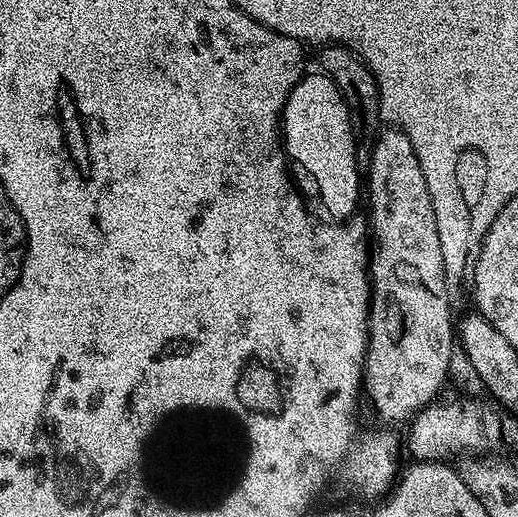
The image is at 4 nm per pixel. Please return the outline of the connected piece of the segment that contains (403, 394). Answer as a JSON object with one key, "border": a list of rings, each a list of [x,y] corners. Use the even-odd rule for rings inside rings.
{"border":[[[395,127],[385,128],[385,132],[379,137],[374,145],[372,153],[372,170],[366,173],[366,201],[370,203],[370,219],[368,226],[370,230],[370,241],[374,246],[374,252],[370,257],[370,280],[372,282],[372,303],[368,306],[368,355],[364,359],[364,383],[363,392],[366,394],[366,401],[372,404],[376,412],[377,422],[385,426],[395,426],[395,421],[407,422],[416,416],[420,410],[431,405],[437,400],[439,391],[448,381],[448,368],[452,362],[454,352],[454,321],[452,325],[452,309],[448,306],[450,290],[445,279],[445,259],[442,255],[442,247],[438,238],[437,220],[434,214],[434,203],[430,202],[430,191],[426,187],[426,179],[423,178],[422,167],[418,164],[418,157],[410,139],[404,132]]]}

